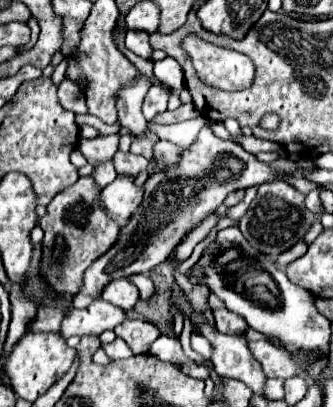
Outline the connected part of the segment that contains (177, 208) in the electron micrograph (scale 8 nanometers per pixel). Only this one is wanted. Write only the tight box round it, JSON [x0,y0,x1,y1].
[73,126,315,308]

